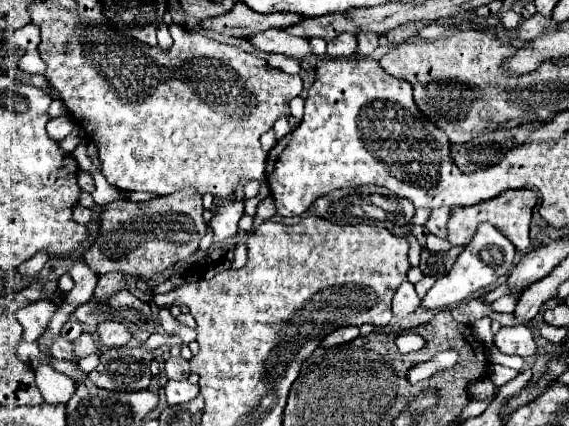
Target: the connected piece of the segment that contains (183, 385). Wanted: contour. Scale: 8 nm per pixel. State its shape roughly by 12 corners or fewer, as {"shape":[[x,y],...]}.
{"shape":[[169,380],[165,396],[171,406],[199,396],[199,384]]}

